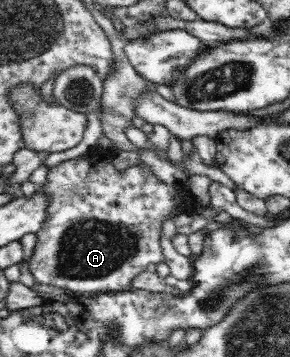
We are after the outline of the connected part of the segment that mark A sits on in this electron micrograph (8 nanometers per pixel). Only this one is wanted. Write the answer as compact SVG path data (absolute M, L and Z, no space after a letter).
M92 148L86 155L86 157L78 157L77 159L61 162L56 166L52 166L48 169L48 181L43 186L44 192L50 196L50 205L48 205L48 219L44 221L41 228L37 231L37 239L30 259L27 261L27 268L30 270L32 277L36 280L36 283L40 285L46 285L46 287L54 287L54 289L62 289L64 293L67 293L71 297L79 297L82 294L95 294L96 292L115 292L132 290L131 281L139 273L146 272L146 267L150 263L162 263L164 256L159 244L159 237L162 233L162 224L166 218L172 218L175 215L184 212L195 212L195 199L192 198L187 191L185 191L184 184L166 185L152 174L145 164L147 171L141 170L136 166L128 167L124 173L118 173L112 165L114 151L106 148Z

